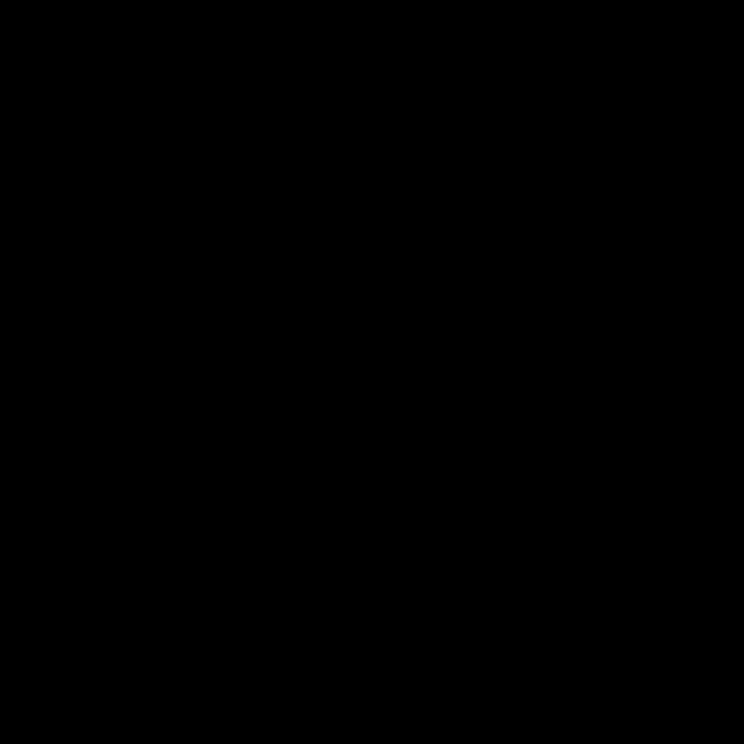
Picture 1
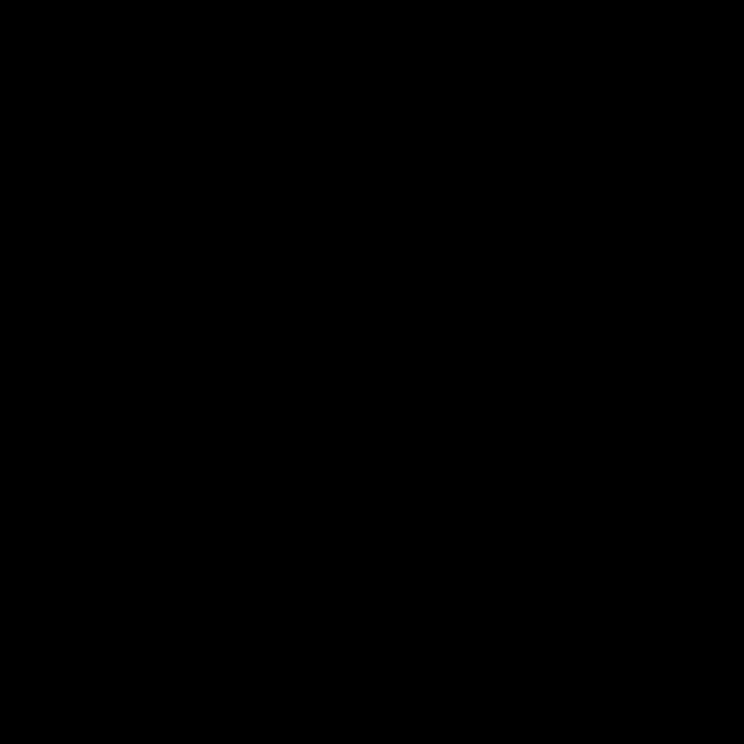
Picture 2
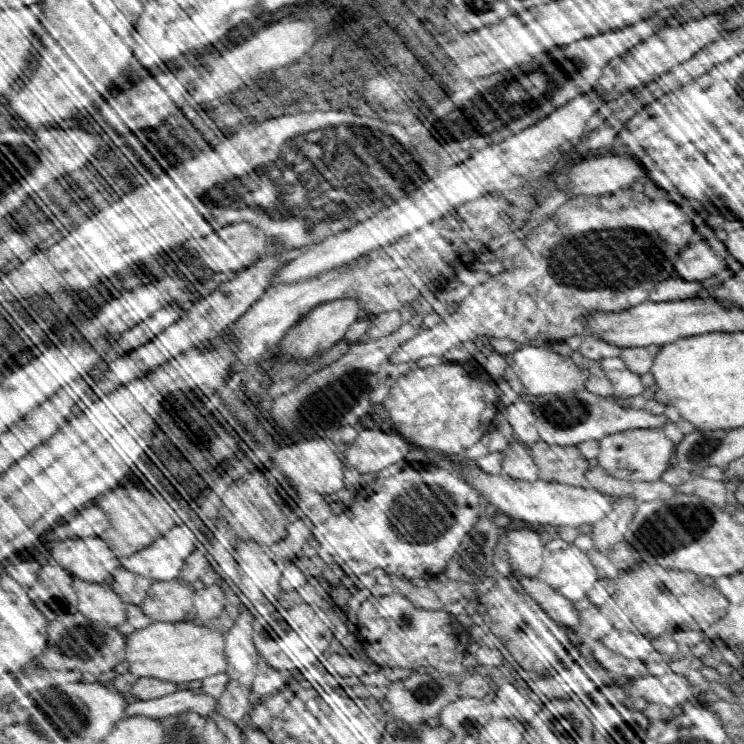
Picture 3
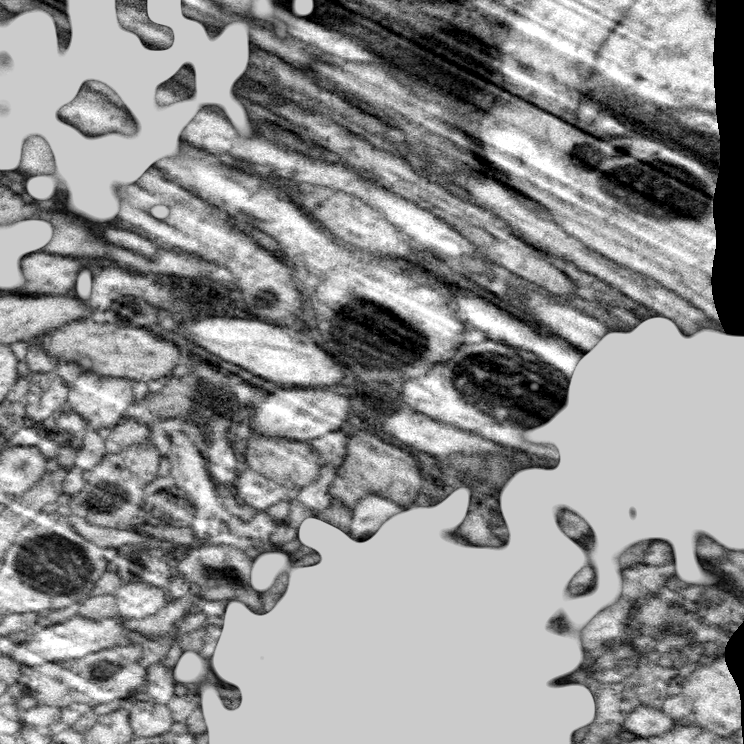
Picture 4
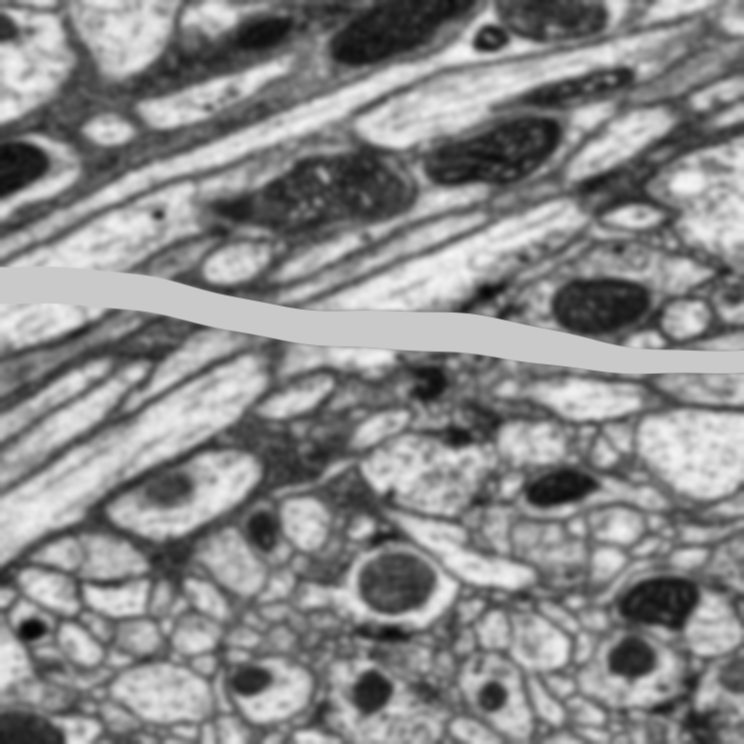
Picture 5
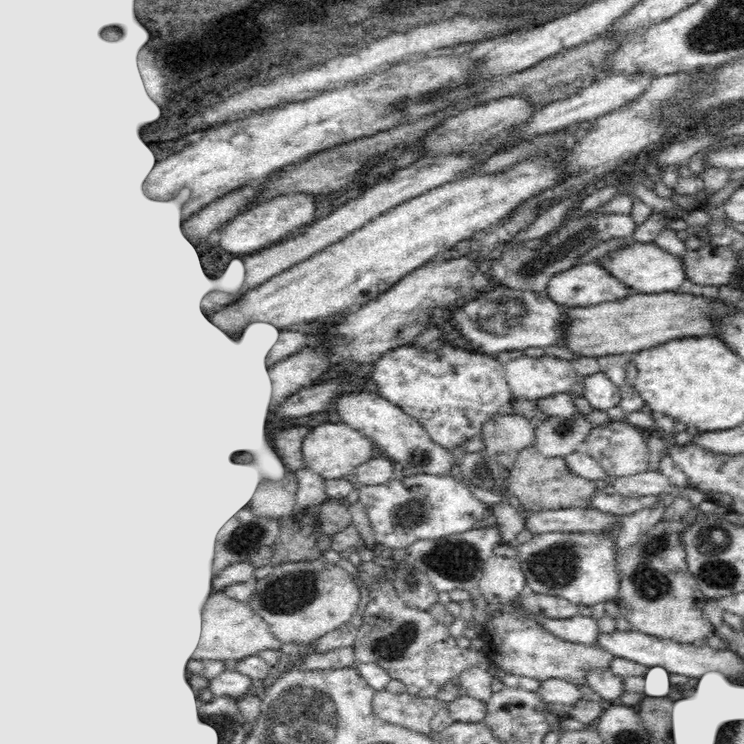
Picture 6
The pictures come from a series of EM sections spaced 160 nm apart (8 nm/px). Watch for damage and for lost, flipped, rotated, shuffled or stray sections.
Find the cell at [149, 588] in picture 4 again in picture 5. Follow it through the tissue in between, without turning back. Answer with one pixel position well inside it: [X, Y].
[493, 629]

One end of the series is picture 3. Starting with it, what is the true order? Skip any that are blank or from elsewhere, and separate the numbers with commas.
3, 5, 6, 4

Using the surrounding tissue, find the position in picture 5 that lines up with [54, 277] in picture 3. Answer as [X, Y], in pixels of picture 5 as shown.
[49, 311]

